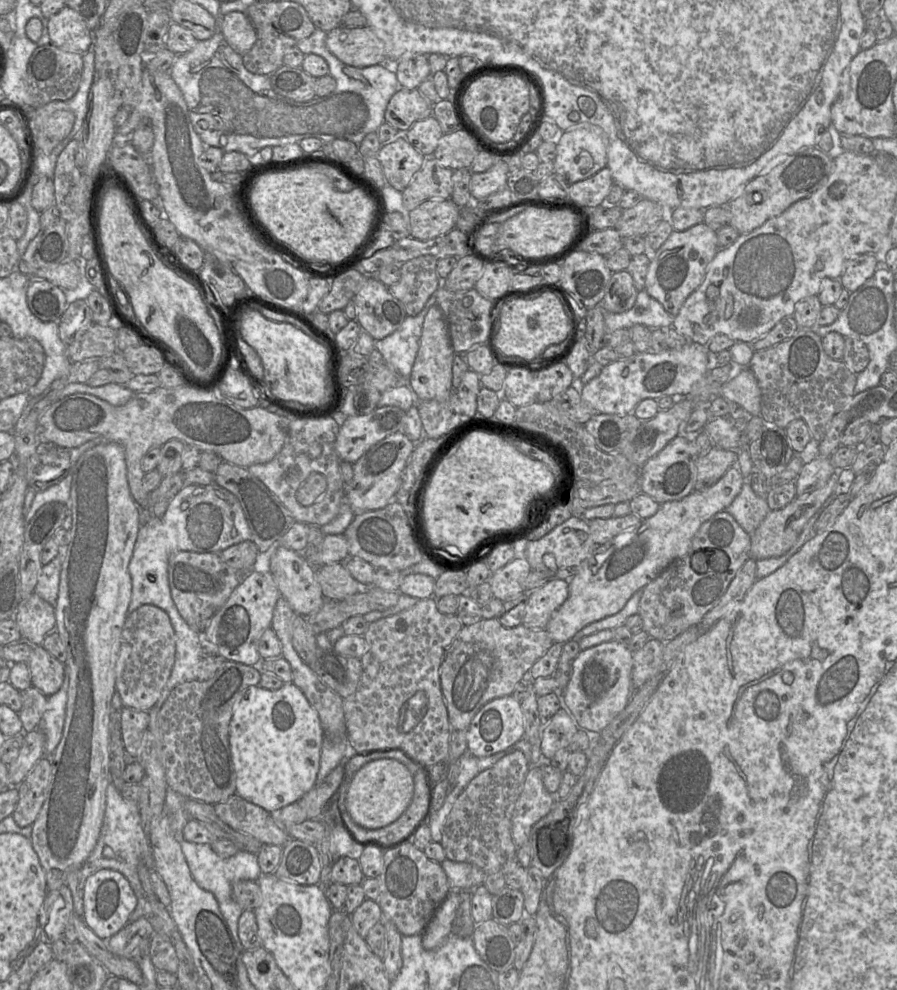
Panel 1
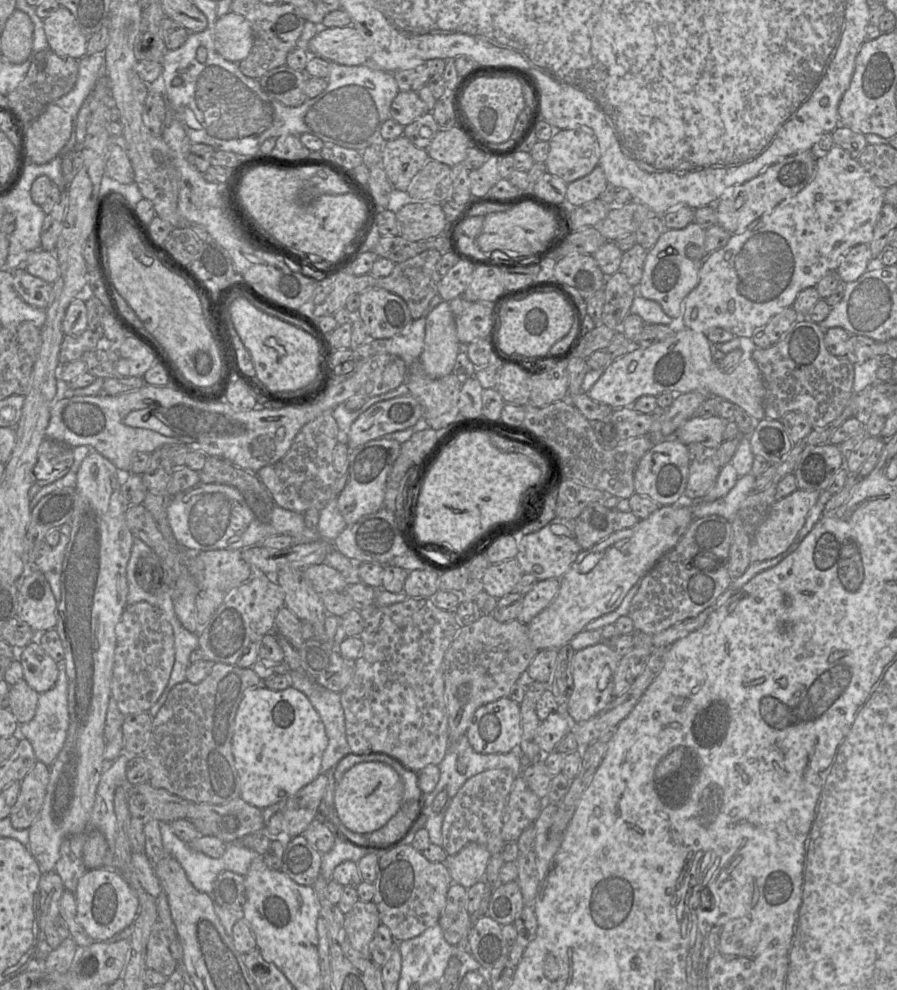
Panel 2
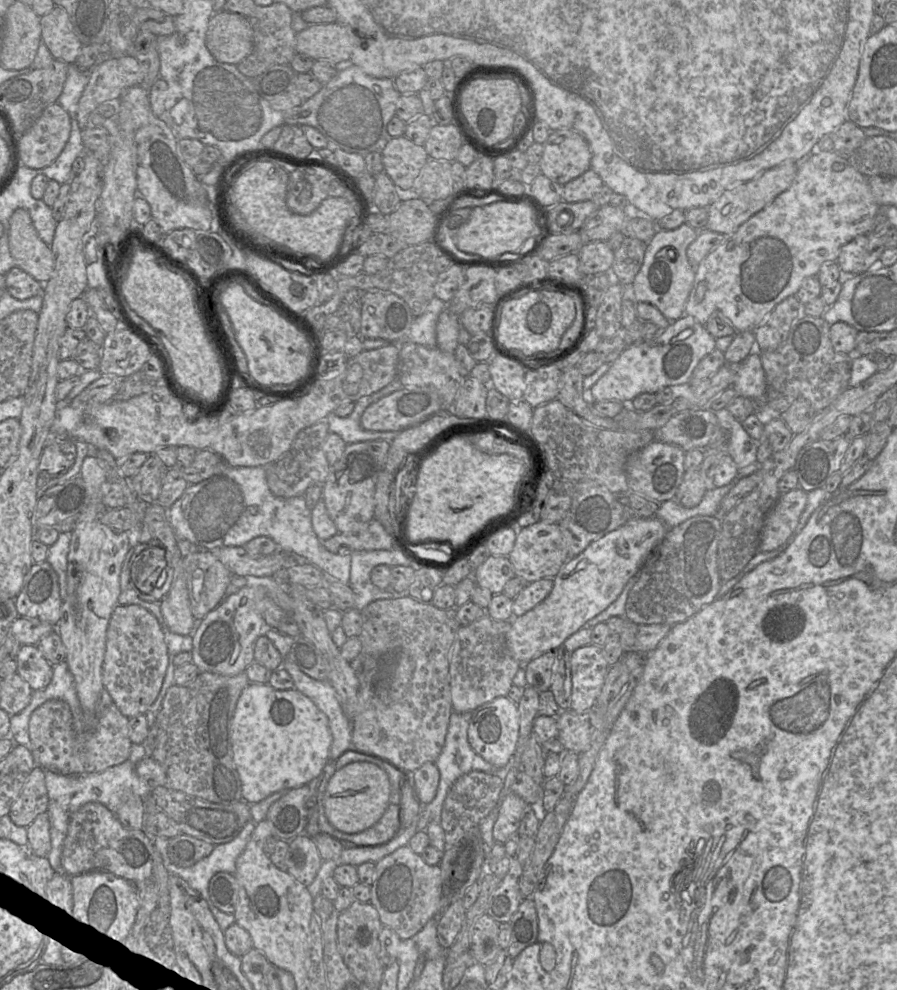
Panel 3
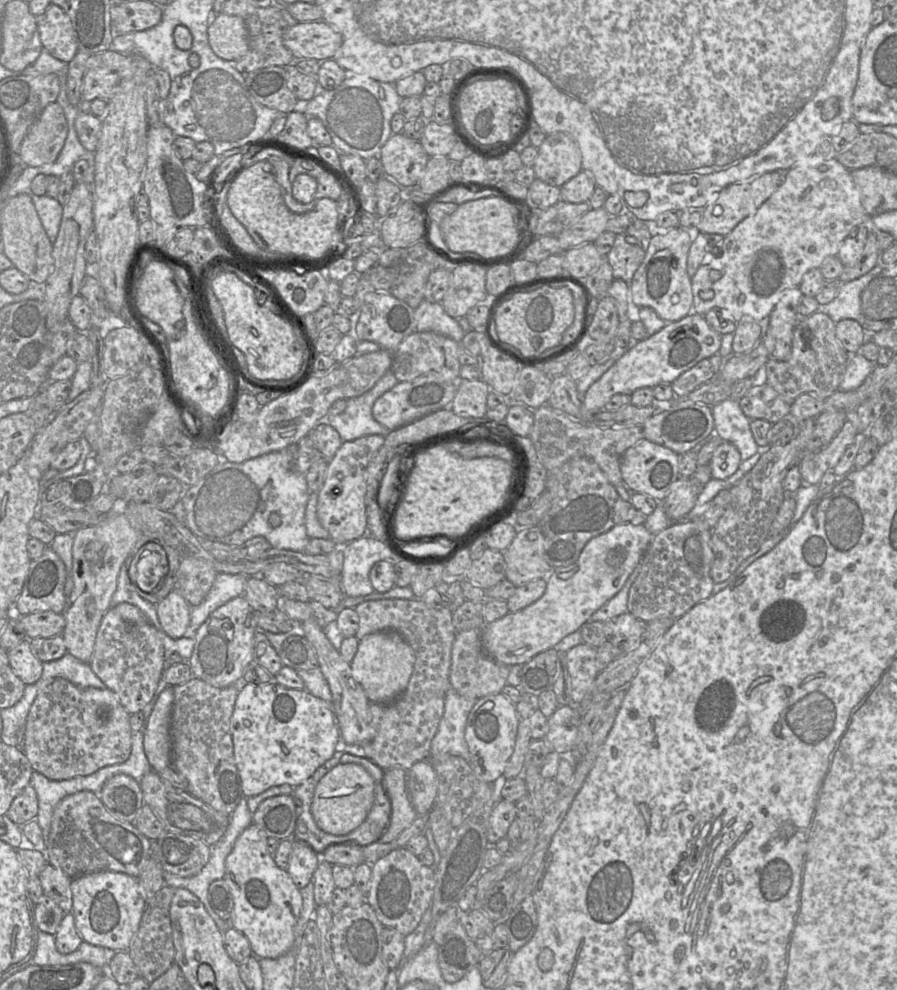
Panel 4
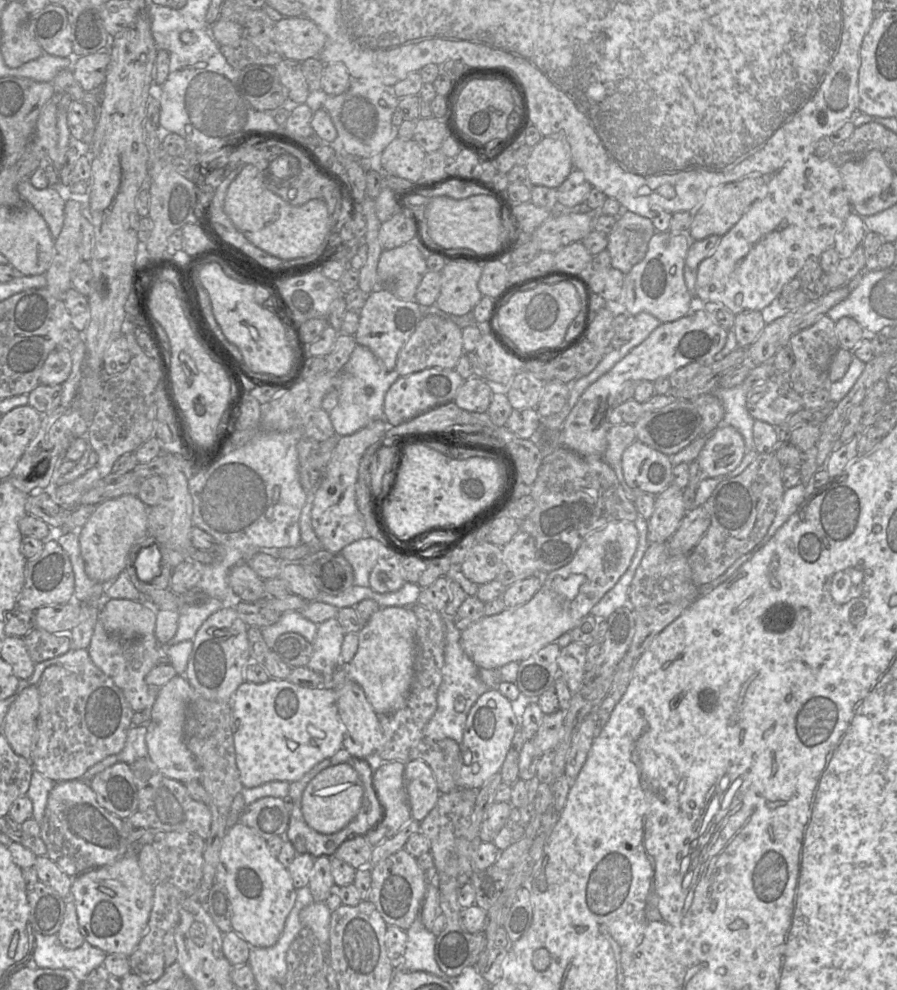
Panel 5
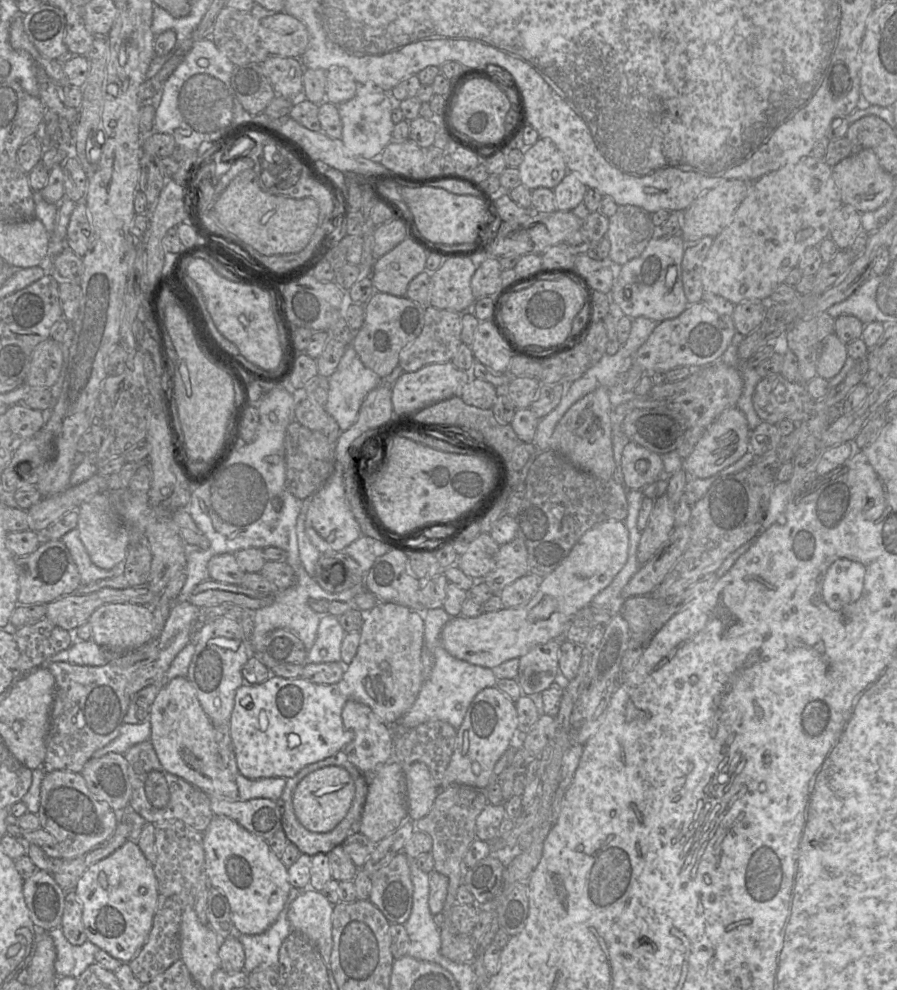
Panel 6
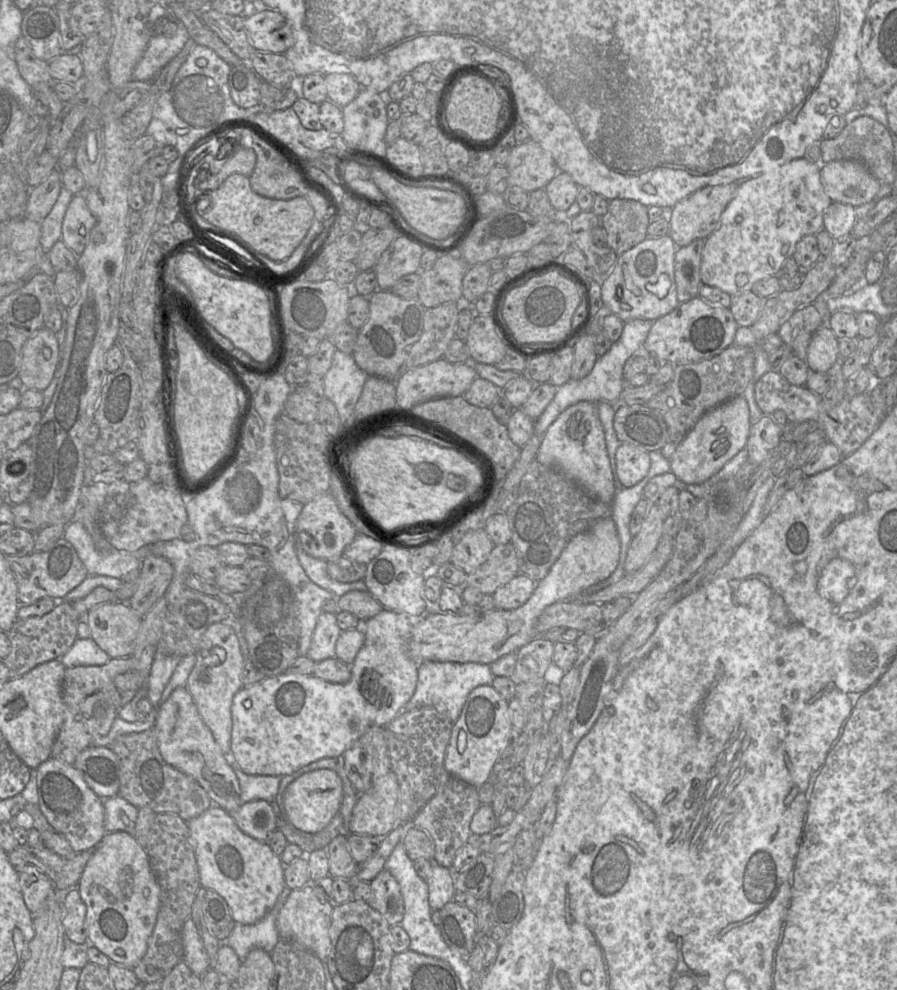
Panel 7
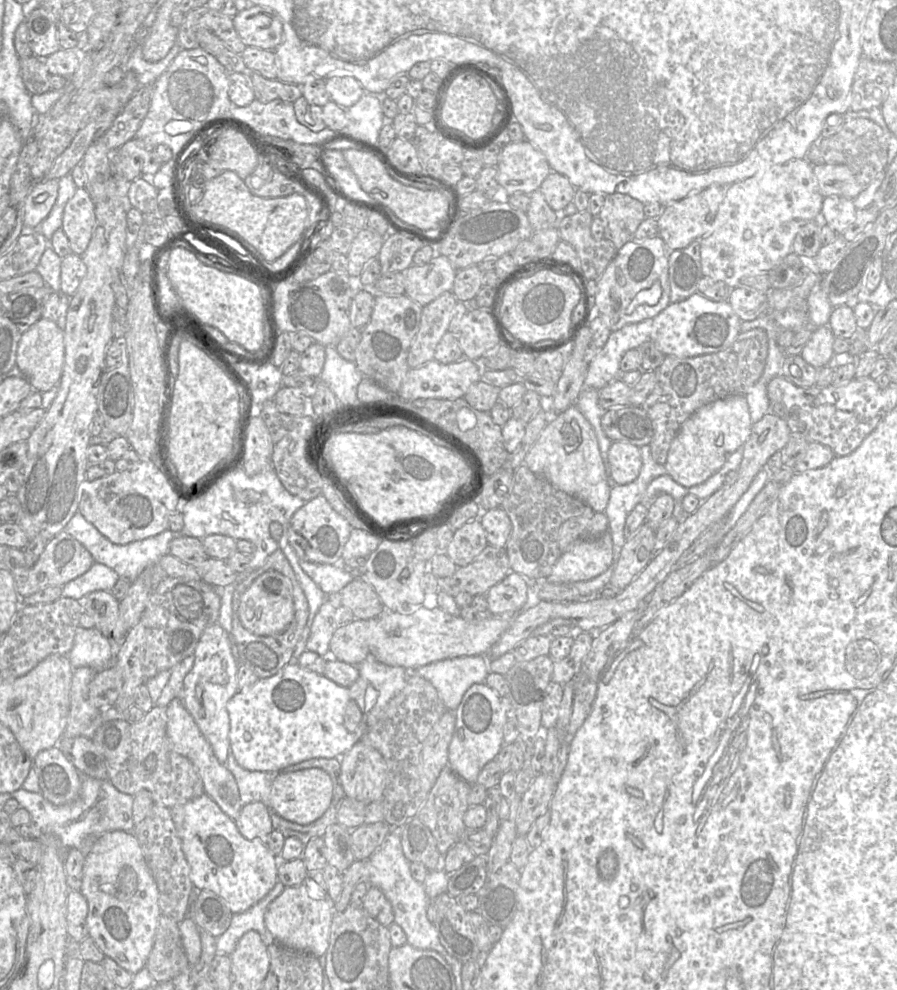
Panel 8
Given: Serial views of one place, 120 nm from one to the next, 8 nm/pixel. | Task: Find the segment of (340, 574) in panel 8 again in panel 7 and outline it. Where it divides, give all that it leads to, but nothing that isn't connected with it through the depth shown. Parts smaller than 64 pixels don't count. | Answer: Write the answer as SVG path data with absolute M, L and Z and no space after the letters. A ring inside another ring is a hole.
M296 537L296 554L306 575L312 582L333 593L337 598L342 597L350 591L368 591L364 580L353 583L340 583L332 580L327 574L327 561L309 556L301 547Z

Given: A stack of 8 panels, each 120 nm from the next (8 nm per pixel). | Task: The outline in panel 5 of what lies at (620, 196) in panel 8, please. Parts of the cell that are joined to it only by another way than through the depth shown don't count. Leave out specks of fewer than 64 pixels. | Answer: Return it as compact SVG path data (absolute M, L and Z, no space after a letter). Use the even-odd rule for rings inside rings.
M622 210L612 231L607 235L611 266L627 274L634 265L643 260L651 237L656 232L652 220Z

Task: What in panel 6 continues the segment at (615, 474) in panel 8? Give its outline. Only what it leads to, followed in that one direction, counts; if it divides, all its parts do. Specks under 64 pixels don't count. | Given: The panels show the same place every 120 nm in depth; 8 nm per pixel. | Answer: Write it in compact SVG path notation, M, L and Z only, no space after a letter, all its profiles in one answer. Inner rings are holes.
M633 441L624 446L621 467L627 489L642 489L664 472L661 455Z

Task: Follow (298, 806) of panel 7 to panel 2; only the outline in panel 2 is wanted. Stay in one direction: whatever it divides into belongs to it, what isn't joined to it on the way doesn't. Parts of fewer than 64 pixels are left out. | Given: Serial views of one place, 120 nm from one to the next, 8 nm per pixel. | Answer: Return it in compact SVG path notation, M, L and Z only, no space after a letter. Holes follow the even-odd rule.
M361 762L350 768L336 784L334 805L342 824L355 833L371 833L383 827L399 810L404 786L399 774L389 764Z

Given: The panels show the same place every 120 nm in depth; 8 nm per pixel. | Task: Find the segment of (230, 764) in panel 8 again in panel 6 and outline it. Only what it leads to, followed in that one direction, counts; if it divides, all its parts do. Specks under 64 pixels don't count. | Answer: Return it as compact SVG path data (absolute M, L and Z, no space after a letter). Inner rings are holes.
M239 771L235 776L239 791L239 800L267 798L277 801L281 798L286 785L286 779L282 777L249 779Z

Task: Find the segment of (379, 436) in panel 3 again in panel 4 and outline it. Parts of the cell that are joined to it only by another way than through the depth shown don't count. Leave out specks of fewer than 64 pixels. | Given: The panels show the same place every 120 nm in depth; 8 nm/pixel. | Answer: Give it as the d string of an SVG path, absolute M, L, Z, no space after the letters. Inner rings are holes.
M389 370L369 391L361 396L347 399L347 406L343 413L338 415L329 415L328 410L328 415L325 421L337 430L343 442L352 441L357 438L373 434L378 434L385 437L390 431L374 419L372 415L372 408L375 401L385 392L392 389L397 383L398 380L393 371Z

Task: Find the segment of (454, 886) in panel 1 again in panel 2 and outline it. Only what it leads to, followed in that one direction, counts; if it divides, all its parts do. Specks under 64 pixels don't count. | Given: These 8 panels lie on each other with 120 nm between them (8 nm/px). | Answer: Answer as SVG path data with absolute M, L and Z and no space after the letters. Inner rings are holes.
M470 842L457 854L448 855L442 863L448 869L452 883L458 883L469 889L477 882L485 879L486 868L491 855L484 846Z

